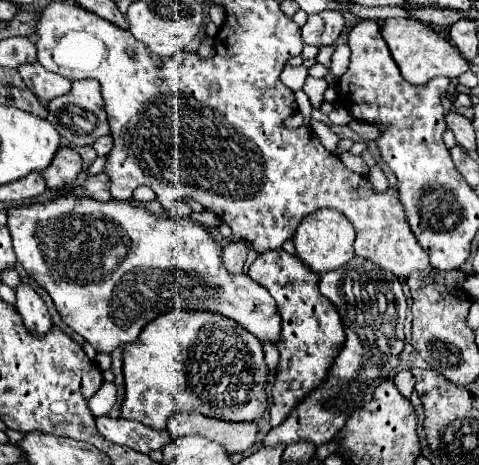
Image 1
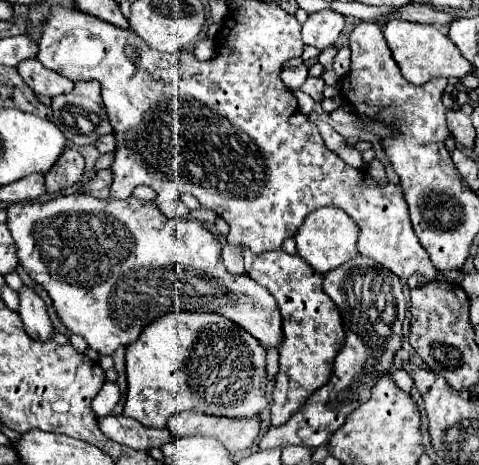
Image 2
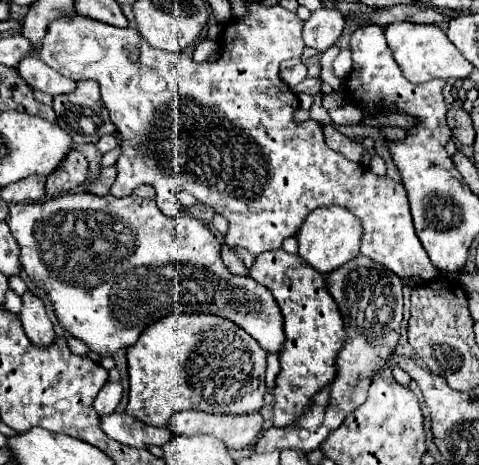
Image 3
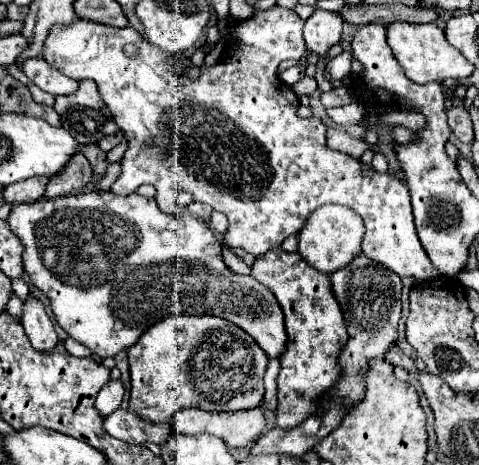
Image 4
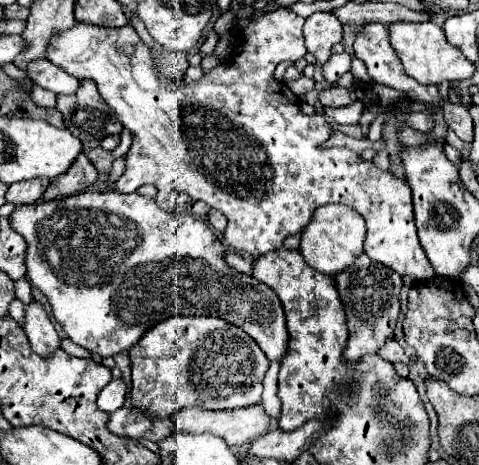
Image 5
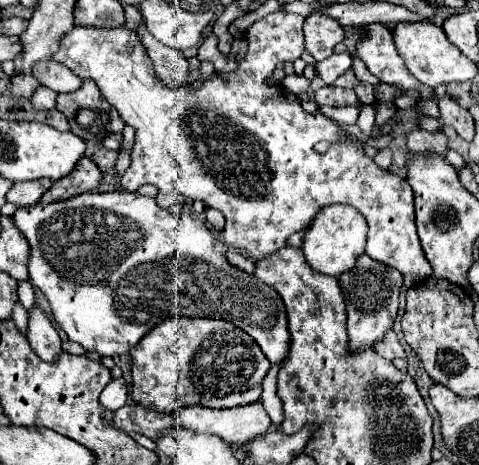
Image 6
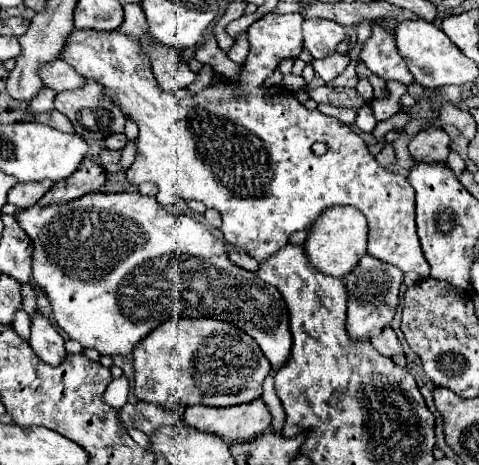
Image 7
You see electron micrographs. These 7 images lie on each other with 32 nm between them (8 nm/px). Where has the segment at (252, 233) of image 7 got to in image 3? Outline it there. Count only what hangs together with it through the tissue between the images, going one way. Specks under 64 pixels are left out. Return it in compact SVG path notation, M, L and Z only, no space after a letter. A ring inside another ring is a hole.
M248 2L248 6L248 16L234 18L224 26L222 38L218 41L220 58L202 64L196 64L192 56L184 52L168 54L152 48L134 28L116 28L78 14L50 24L42 42L40 58L76 82L86 78L96 80L110 118L118 128L122 156L116 162L118 178L112 184L112 194L122 198L132 194L140 184L150 184L156 188L158 208L168 216L178 216L178 192L188 190L198 202L208 204L228 218L230 228L226 244L230 248L246 248L254 256L280 248L284 238L294 236L300 230L312 210L326 204L338 204L362 220L364 234L360 252L364 256L392 270L400 278L436 278L438 270L432 270L432 262L414 232L404 184L394 182L388 176L368 174L368 166L350 162L342 154L330 150L324 142L320 122L294 120L298 98L286 84L282 84L278 66L282 60L302 56L304 22L296 12L282 6L266 8L252 2Z

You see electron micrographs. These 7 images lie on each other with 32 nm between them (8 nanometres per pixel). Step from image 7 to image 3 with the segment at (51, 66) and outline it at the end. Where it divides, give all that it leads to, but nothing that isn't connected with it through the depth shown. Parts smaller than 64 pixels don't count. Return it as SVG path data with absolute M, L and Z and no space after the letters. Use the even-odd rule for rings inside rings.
M26 56L24 62L18 64L20 76L28 82L28 86L38 88L42 92L48 92L52 96L56 94L70 94L76 90L76 82L62 76L48 64L44 64L38 56Z

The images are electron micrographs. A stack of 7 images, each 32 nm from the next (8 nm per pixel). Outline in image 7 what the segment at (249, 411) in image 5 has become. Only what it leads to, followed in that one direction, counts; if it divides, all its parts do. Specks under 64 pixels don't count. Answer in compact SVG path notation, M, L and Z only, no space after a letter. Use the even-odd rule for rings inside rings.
M262 398L226 408L212 406L188 406L184 410L184 424L200 430L222 436L226 442L246 442L254 436L260 436L270 426L270 412Z

